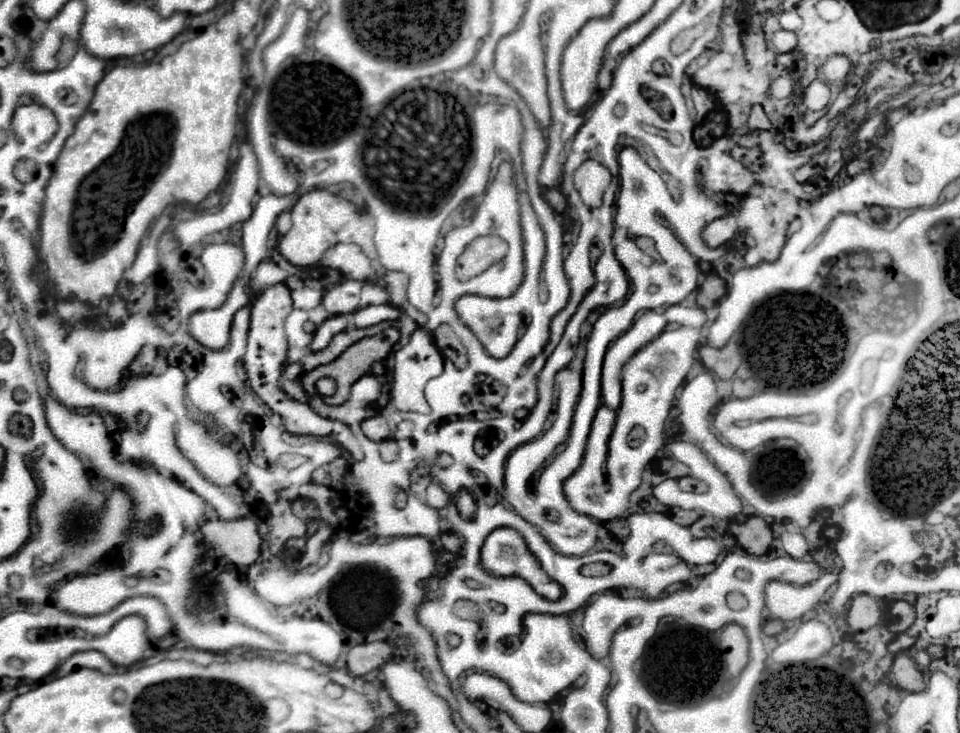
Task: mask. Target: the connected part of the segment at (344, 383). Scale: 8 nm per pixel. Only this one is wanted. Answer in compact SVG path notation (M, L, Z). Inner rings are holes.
M386 328L382 334L376 334L376 336L370 336L370 338L362 338L362 340L358 340L356 344L352 344L344 354L340 354L334 362L324 364L324 366L318 366L318 368L314 368L314 370L310 370L310 372L304 372L302 378L300 378L300 384L302 384L302 388L304 388L308 394L314 396L314 394L316 394L316 382L318 382L318 378L328 376L328 378L332 378L332 380L336 382L336 394L330 396L330 398L326 398L326 404L344 404L344 402L348 400L348 396L350 396L352 384L354 384L356 380L360 380L362 376L366 376L366 374L370 372L370 366L372 366L376 360L378 360L378 362L384 362L398 340L400 340L398 328Z

